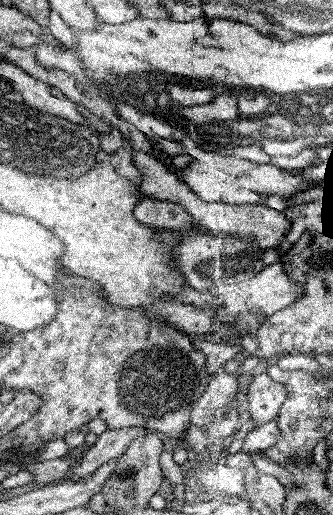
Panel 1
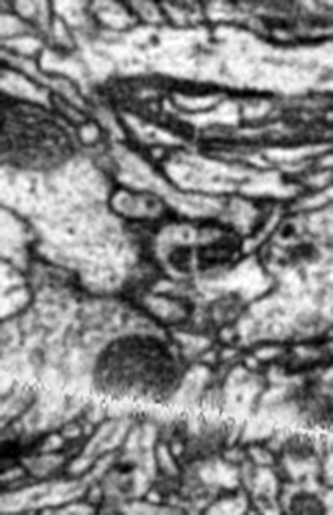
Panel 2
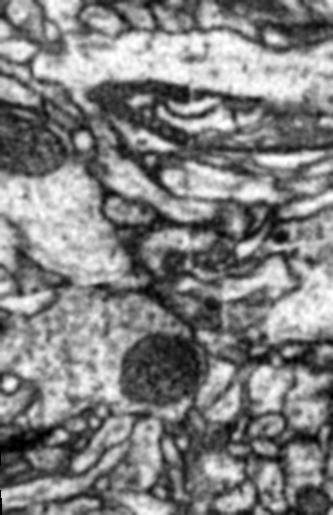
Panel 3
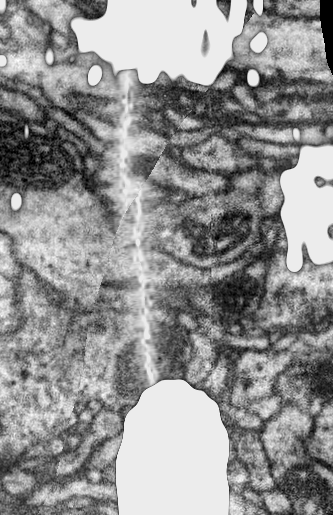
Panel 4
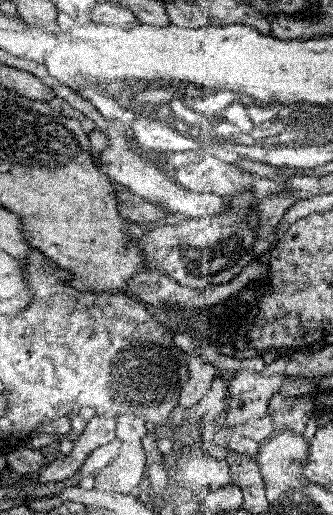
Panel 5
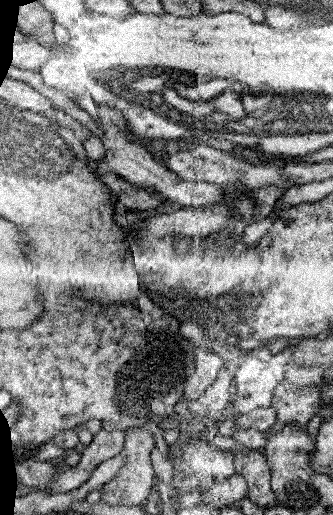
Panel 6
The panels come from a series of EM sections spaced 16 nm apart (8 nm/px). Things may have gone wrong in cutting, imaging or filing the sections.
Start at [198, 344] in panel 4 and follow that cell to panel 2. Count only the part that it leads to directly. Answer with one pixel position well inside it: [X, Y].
[197, 378]

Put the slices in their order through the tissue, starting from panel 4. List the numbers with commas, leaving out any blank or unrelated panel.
4, 5, 6, 3, 2, 1

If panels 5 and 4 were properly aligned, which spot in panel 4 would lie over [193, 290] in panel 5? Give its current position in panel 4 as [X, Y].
[198, 269]

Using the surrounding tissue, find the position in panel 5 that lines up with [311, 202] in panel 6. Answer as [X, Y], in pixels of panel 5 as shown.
[319, 214]

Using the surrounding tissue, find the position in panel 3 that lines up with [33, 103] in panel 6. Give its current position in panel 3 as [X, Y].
[22, 97]

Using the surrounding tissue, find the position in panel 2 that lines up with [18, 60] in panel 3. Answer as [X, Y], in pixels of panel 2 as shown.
[24, 54]

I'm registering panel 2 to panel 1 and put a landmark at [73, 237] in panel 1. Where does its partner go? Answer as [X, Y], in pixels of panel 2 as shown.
[50, 227]

